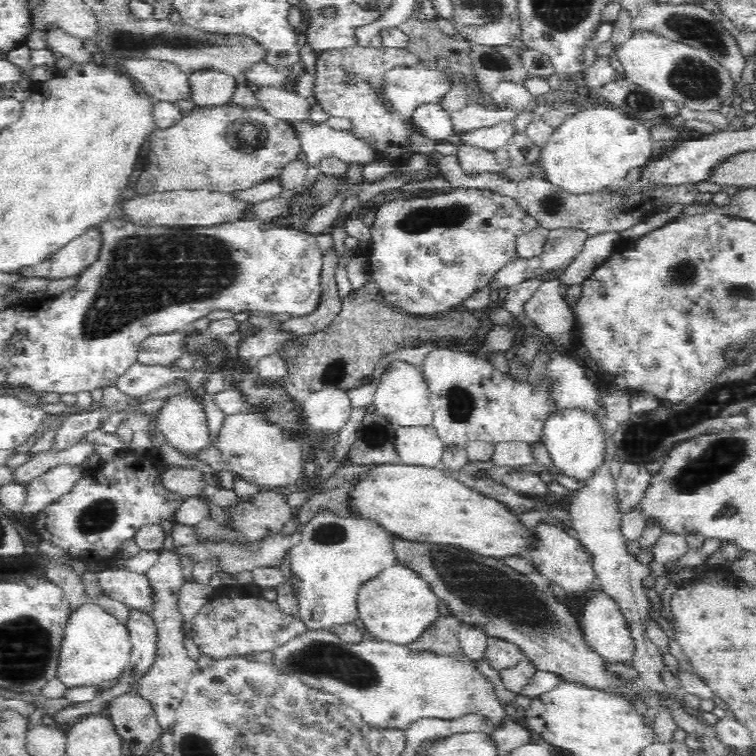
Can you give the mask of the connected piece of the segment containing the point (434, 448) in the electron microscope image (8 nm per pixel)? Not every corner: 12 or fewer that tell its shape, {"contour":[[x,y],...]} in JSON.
{"contour":[[431,424],[398,427],[401,463],[441,466],[445,444]]}

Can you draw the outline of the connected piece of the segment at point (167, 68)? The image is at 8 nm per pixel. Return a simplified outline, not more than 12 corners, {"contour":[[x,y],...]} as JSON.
{"contour":[[160,60],[121,70],[158,101],[191,100],[189,73]]}

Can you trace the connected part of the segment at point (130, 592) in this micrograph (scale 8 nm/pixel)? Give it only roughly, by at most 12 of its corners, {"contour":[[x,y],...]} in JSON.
{"contour":[[111,564],[97,572],[104,595],[150,614],[145,574]]}

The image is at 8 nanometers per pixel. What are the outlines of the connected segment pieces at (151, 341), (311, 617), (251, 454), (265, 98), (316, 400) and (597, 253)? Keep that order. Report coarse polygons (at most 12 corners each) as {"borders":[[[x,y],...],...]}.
{"borders":[[[182,331],[146,337],[136,354],[144,366],[182,358]],[[322,504],[288,551],[309,630],[358,618],[397,560],[370,518]],[[246,412],[214,446],[228,471],[270,489],[303,474],[302,445]],[[258,90],[263,109],[291,125],[310,121],[296,90]],[[337,387],[305,394],[309,428],[337,433],[353,409]],[[614,232],[588,238],[564,274],[568,288],[582,285],[612,256],[621,236]]]}

